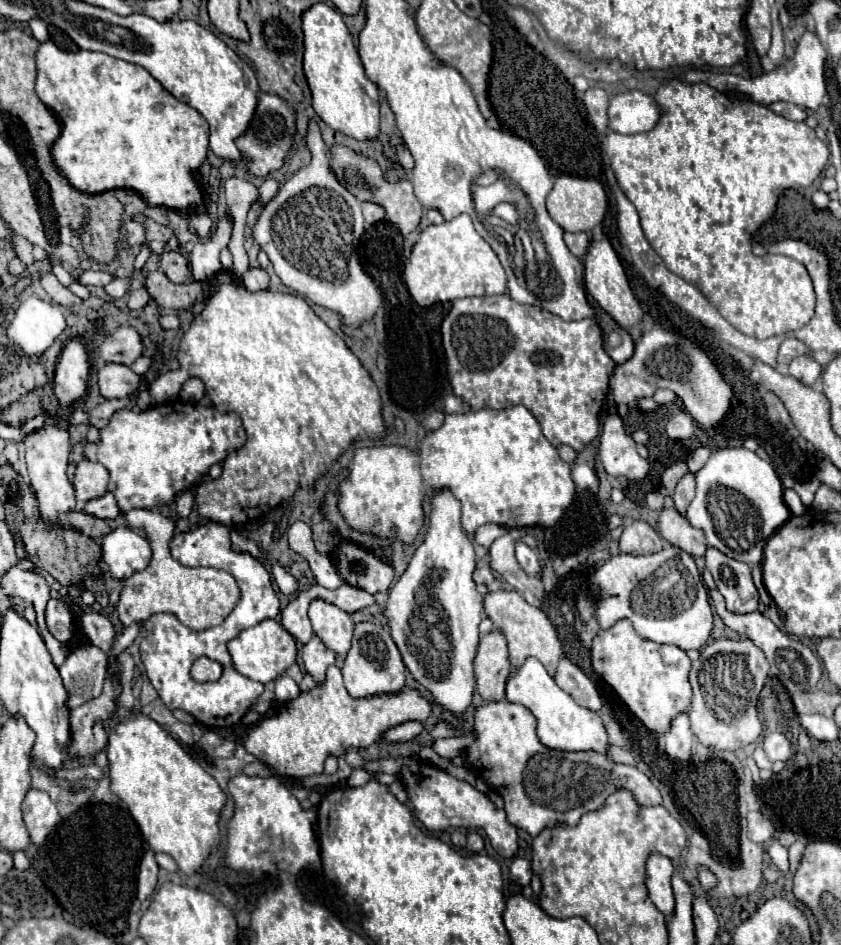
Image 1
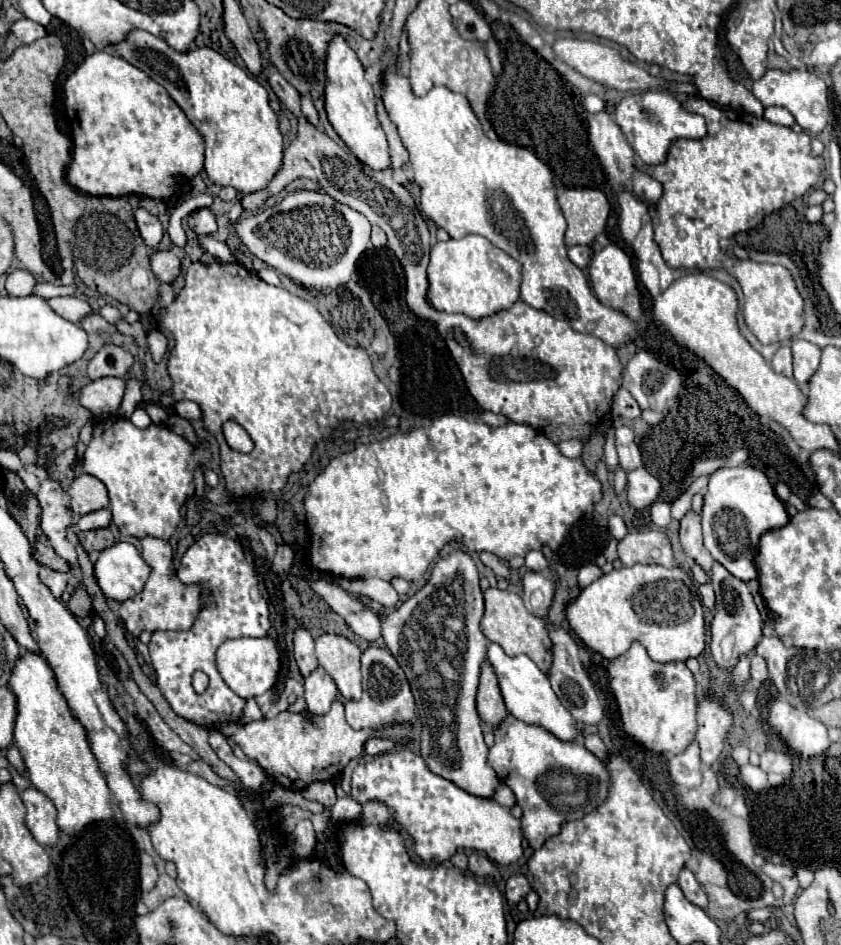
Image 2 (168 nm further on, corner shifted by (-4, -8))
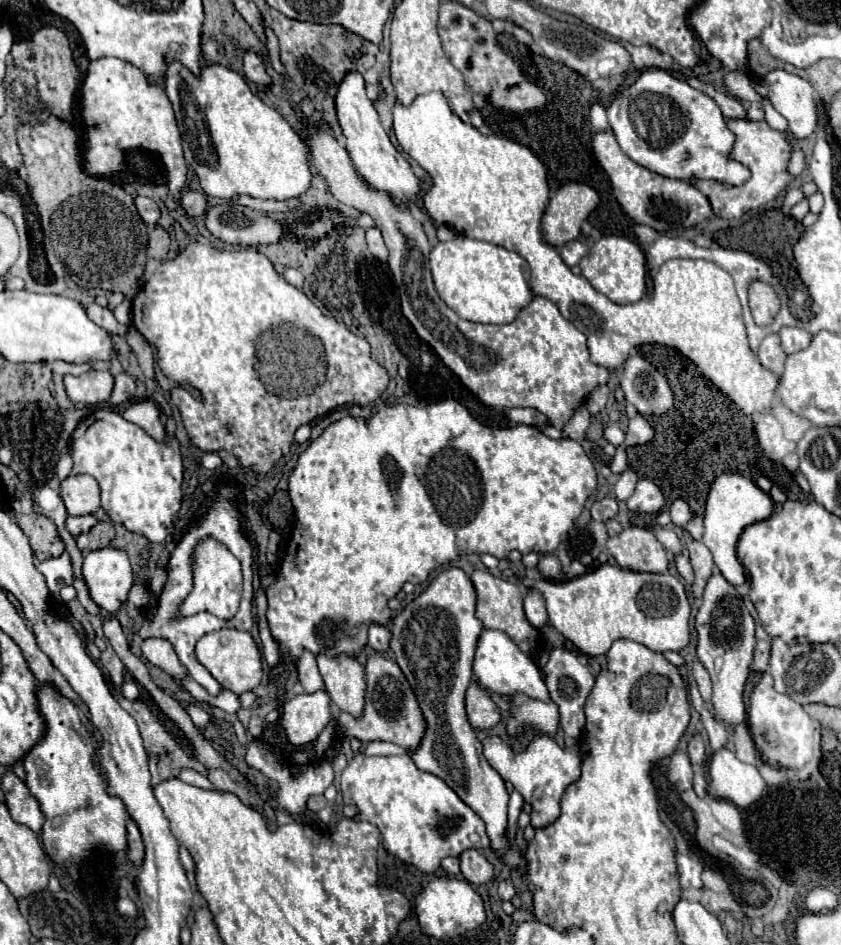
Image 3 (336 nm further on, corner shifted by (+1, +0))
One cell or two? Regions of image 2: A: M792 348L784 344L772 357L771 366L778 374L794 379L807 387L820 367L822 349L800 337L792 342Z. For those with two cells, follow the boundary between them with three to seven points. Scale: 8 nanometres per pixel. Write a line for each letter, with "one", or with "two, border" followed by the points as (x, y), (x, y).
A: two, border (791, 349), (792, 364), (793, 378)

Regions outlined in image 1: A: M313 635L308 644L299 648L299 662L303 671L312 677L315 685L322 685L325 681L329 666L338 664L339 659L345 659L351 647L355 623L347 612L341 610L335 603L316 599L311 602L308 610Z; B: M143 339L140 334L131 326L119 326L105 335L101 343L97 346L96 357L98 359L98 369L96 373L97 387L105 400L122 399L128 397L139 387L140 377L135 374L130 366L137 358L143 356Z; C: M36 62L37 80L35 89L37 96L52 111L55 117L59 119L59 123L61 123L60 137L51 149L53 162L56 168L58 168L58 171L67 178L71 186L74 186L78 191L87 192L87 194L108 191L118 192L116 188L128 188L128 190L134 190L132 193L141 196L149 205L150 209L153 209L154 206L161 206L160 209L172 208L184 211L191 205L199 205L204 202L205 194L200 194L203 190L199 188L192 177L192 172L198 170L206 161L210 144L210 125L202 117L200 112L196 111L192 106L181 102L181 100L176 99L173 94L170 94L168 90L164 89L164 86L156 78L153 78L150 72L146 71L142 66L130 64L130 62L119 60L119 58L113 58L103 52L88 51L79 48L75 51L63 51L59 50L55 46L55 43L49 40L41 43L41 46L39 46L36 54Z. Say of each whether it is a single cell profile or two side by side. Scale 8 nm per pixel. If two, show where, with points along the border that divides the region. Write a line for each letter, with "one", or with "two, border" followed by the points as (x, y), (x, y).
A: two, border (313, 635), (326, 647), (339, 658)
B: two, border (100, 364), (112, 362), (121, 363), (129, 367)
C: one

